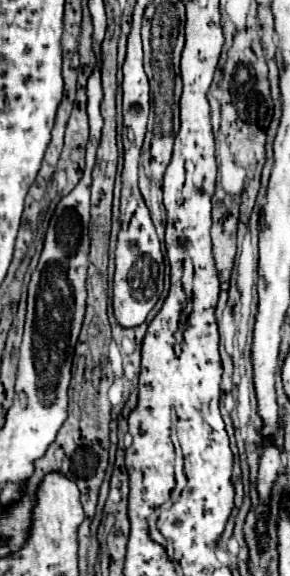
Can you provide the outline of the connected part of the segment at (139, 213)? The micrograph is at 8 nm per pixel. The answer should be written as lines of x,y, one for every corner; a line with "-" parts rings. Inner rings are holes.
139,197
139,205
129,219
129,223
119,231
117,249
115,249
115,273
113,278
113,311
117,323
121,327
137,327
145,321
147,313
155,307
161,291
163,291
163,253
161,243
155,233
153,221
149,217
143,197

